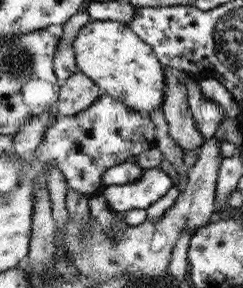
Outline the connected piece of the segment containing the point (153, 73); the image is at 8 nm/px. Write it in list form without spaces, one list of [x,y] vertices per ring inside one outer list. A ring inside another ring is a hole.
[[[95,20],[83,26],[75,37],[73,52],[76,58],[76,65],[79,72],[86,74],[104,94],[111,95],[113,98],[126,104],[131,110],[146,112],[153,116],[157,110],[161,109],[163,96],[165,96],[165,71],[151,45],[141,40],[129,27],[111,20]]]

